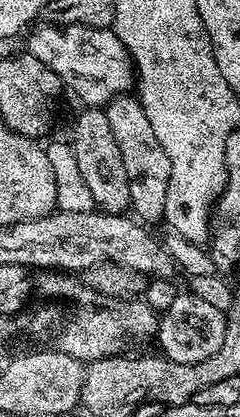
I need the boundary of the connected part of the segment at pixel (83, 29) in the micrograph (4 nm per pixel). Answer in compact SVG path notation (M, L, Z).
M40 24L32 32L26 46L27 53L33 54L56 73L63 85L84 101L85 107L103 108L133 89L132 57L126 52L122 40L118 40L115 30L95 30L93 26L65 26L61 29L55 24Z

